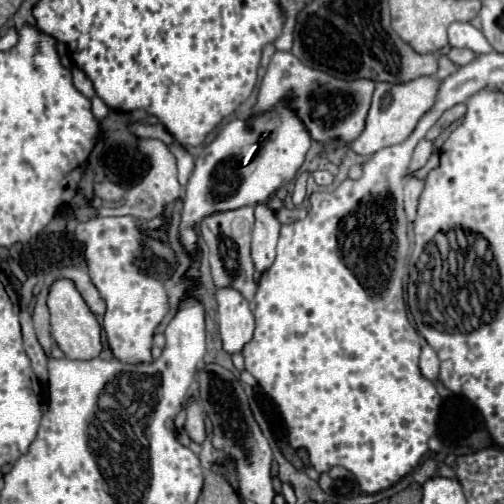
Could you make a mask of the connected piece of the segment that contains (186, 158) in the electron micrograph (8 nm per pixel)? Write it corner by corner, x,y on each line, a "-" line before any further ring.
170,146
170,150
178,160
178,182
186,184
190,178
190,172
194,170
194,158
182,146

